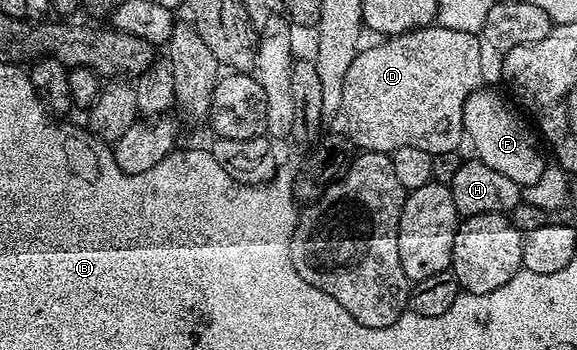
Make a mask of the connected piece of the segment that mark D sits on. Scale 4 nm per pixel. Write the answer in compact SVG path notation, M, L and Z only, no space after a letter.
M431 25L402 32L401 35L393 35L380 42L384 43L376 43L373 47L365 46L357 51L350 69L346 69L346 81L342 85L342 101L344 102L342 119L348 122L346 131L353 144L364 151L387 151L389 153L394 149L402 149L402 145L414 145L417 149L426 149L433 156L438 153L457 150L461 146L459 144L460 139L462 143L465 138L464 106L470 96L481 86L480 78L484 75L484 55L480 52L481 40L470 33L458 33L458 29L446 29L439 25Z

